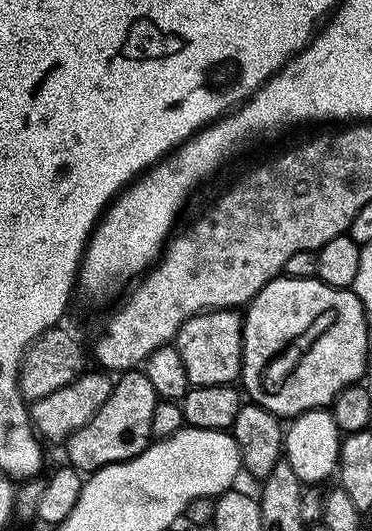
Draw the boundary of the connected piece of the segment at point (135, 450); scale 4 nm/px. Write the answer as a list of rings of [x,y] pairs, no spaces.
[[[141,370],[122,372],[116,377],[107,402],[99,406],[95,418],[87,422],[78,432],[69,435],[63,448],[69,455],[68,467],[76,468],[82,474],[92,474],[108,464],[118,464],[135,458],[148,448],[153,431],[151,418],[155,415],[155,406],[159,397],[149,378]]]

